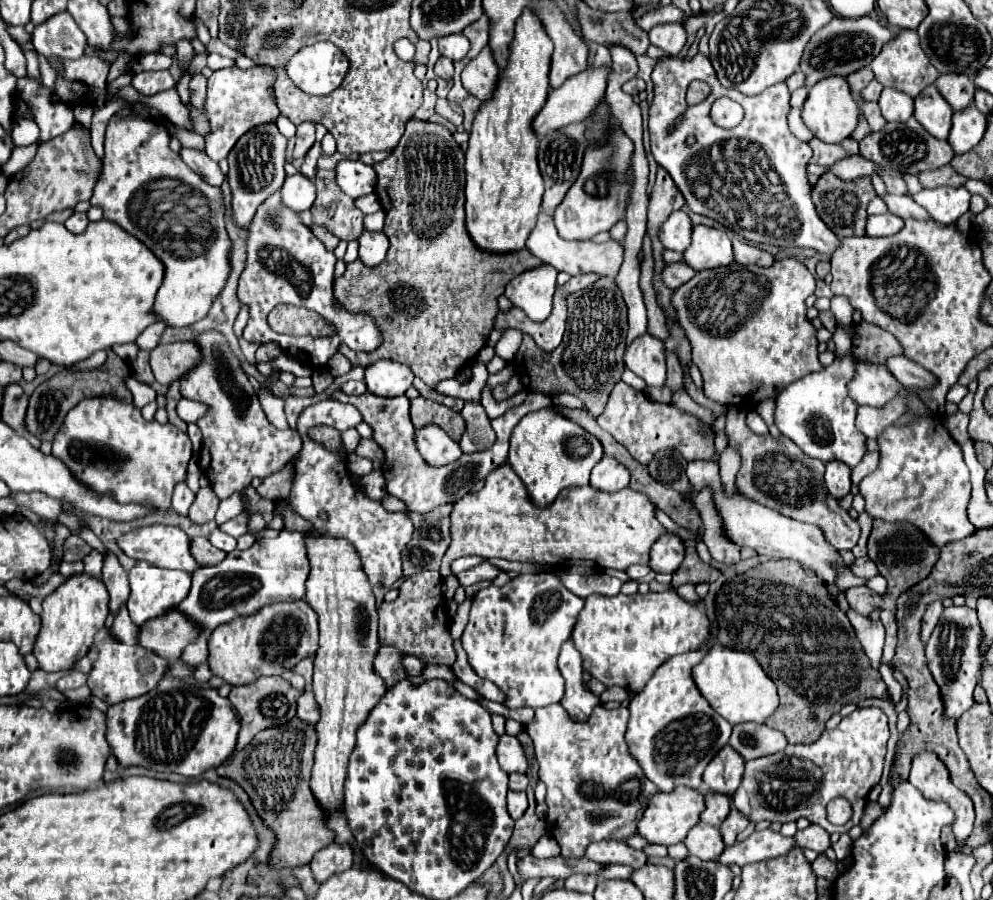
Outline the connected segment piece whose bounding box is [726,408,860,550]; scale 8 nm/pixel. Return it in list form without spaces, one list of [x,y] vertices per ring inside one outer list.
[[[728,408],[726,416],[726,436],[728,446],[738,450],[742,456],[742,466],[736,476],[736,488],[742,496],[764,504],[768,508],[780,510],[784,516],[816,524],[826,534],[828,542],[836,550],[852,550],[860,538],[860,526],[848,516],[844,508],[838,506],[836,498],[830,498],[824,488],[824,464],[806,456],[790,438],[780,436],[758,436],[746,426],[746,412],[738,408]]]

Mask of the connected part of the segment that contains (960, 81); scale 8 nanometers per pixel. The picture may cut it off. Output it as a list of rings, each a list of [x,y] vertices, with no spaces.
[[[940,74],[936,88],[954,110],[964,110],[974,102],[976,86],[966,74]]]

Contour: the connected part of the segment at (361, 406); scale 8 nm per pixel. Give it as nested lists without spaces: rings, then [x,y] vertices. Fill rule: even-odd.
[[[334,392],[332,398],[358,406],[358,410],[364,416],[364,422],[368,422],[374,428],[374,442],[378,442],[380,448],[386,454],[386,462],[382,466],[384,478],[386,478],[386,492],[390,496],[400,498],[410,512],[428,512],[428,510],[432,510],[440,504],[452,504],[454,500],[468,494],[474,488],[476,482],[486,480],[486,476],[490,472],[494,472],[496,468],[506,464],[506,460],[508,460],[508,442],[510,442],[512,430],[520,422],[520,418],[526,412],[552,406],[552,400],[546,398],[544,394],[528,394],[528,398],[526,398],[526,402],[522,402],[522,406],[516,406],[514,410],[508,410],[504,416],[492,420],[492,428],[496,432],[496,442],[494,442],[492,448],[482,450],[482,452],[462,454],[452,464],[432,468],[432,466],[426,466],[422,456],[414,450],[414,426],[410,422],[410,410],[408,410],[410,400],[406,396],[382,398],[382,396],[374,396],[370,392],[366,392],[362,396],[348,396],[348,394],[342,394],[342,392]]]

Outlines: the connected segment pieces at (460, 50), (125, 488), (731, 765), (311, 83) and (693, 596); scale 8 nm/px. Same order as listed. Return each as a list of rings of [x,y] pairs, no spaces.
[[[462,32],[440,38],[438,46],[440,46],[440,54],[450,60],[462,60],[462,58],[466,58],[466,54],[470,50],[470,42]]]
[[[100,396],[86,398],[68,412],[54,436],[52,454],[62,458],[82,482],[98,492],[110,490],[118,502],[146,502],[158,510],[170,510],[172,488],[186,478],[192,442],[172,424],[148,422],[136,406]]]
[[[724,746],[706,766],[704,784],[708,790],[732,796],[740,786],[744,774],[744,758],[732,750],[732,746]]]
[[[330,42],[306,46],[290,60],[290,78],[300,90],[314,96],[326,96],[338,88],[346,70],[346,58]]]
[[[684,584],[684,586],[676,588],[676,594],[678,594],[680,598],[684,598],[686,602],[692,602],[692,604],[698,604],[698,602],[700,602],[700,596],[696,594],[696,590],[694,590],[692,584]]]

